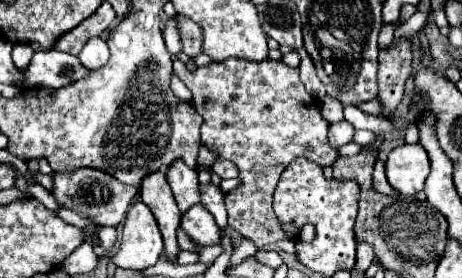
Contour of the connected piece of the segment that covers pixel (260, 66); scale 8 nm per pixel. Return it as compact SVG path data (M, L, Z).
M226 59L226 61L218 61L218 63L212 63L212 65L206 65L206 67L198 67L196 73L190 73L190 71L184 67L184 63L178 61L178 63L174 63L174 73L178 73L178 77L182 79L182 83L192 91L194 107L196 107L196 111L198 111L198 113L202 115L202 119L204 119L204 123L202 123L202 143L204 143L206 147L210 147L212 151L220 153L222 159L230 159L232 163L236 163L238 169L240 169L242 185L236 187L234 191L226 193L228 225L230 225L232 229L236 229L238 233L242 233L244 237L248 237L250 241L254 241L254 245L256 245L258 249L262 249L262 247L266 247L266 245L274 245L274 243L280 241L280 239L290 239L290 237L282 231L282 225L278 223L278 219L276 219L276 215L274 215L274 211L272 211L272 195L274 195L274 189L276 189L276 185L278 185L278 179L280 179L282 171L284 171L284 169L290 165L290 161L294 161L296 157L306 157L306 159L318 163L320 167L332 165L332 163L338 159L338 151L336 151L334 147L330 147L328 137L326 137L326 133L328 133L328 121L326 121L326 119L322 117L322 113L320 113L320 103L304 89L304 85L302 85L302 81L300 81L300 77L298 77L298 69L290 69L290 67L284 65L282 61L272 61L272 59L264 59L264 61L258 61L258 63L254 63L254 61L250 61L250 59Z

